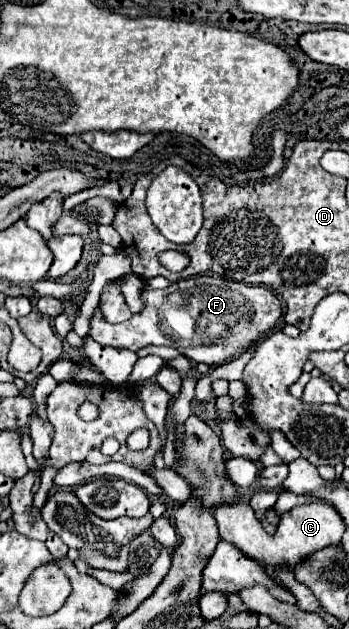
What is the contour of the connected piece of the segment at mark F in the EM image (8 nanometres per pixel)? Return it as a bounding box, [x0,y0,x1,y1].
[89,277,283,365]

